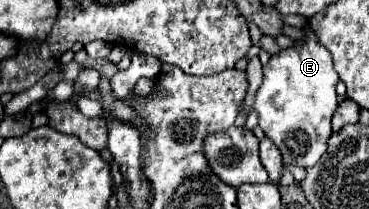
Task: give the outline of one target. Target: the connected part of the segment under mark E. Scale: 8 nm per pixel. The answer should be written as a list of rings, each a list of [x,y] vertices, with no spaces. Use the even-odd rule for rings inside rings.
[[[307,27],[309,37],[297,41],[295,47],[281,51],[279,55],[273,55],[271,61],[263,67],[263,83],[257,91],[255,109],[259,113],[259,127],[265,131],[265,135],[277,145],[281,151],[285,165],[297,165],[297,167],[311,167],[319,161],[319,157],[327,151],[327,139],[331,137],[331,117],[337,109],[337,93],[335,85],[339,81],[337,71],[333,69],[331,53],[317,43],[317,37]]]

